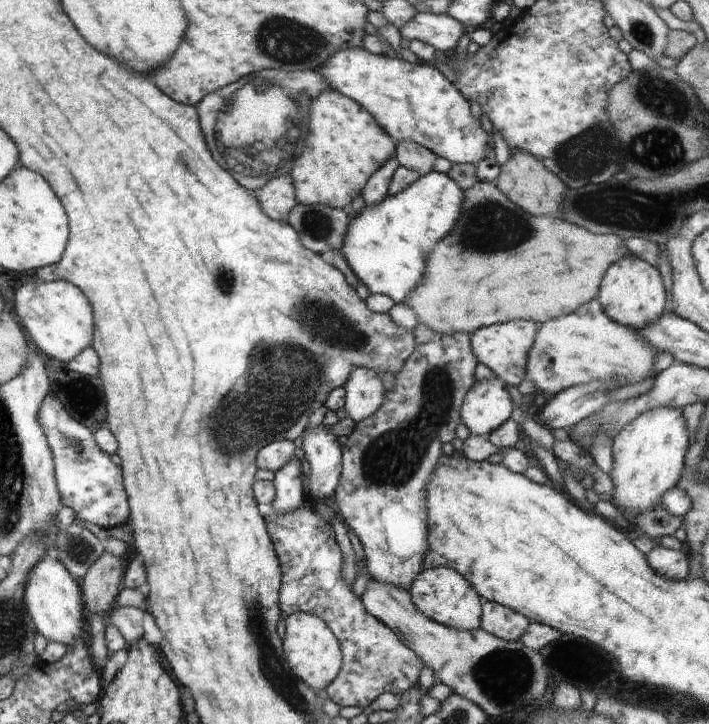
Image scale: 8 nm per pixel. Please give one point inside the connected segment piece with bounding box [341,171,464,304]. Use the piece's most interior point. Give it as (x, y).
(387, 245)

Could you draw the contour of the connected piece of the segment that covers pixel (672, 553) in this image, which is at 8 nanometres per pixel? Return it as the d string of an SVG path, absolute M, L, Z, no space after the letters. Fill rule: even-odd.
M656 546L646 555L646 562L654 572L668 580L686 579L690 574L689 555L680 550Z

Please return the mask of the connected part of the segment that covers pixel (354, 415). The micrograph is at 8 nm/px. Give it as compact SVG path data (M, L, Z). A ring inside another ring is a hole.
M356 368L350 378L344 383L346 416L354 422L360 422L374 414L384 400L383 382L374 371L369 368Z

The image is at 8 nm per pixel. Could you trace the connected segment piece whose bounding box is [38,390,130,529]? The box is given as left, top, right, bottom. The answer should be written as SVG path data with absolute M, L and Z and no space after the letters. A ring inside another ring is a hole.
M50 390L50 394L40 404L38 422L52 451L56 486L60 492L62 507L72 508L77 520L105 529L128 523L129 497L120 466L112 462L110 454L100 447L91 430L66 412L64 406L56 400L56 392Z

